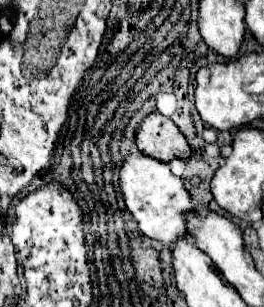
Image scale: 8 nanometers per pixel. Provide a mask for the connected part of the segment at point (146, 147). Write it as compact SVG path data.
M152 112L144 118L136 132L136 146L142 154L160 162L170 162L172 158L188 158L192 154L178 126L160 112Z

